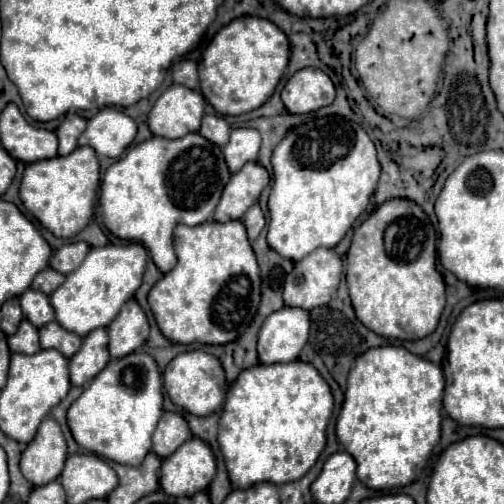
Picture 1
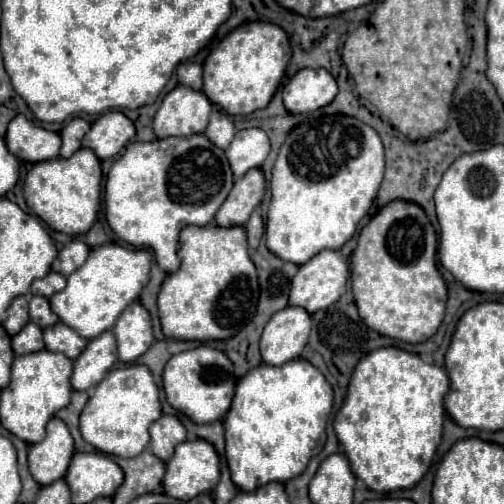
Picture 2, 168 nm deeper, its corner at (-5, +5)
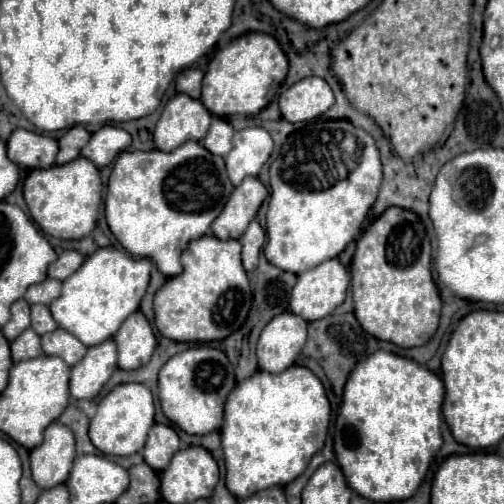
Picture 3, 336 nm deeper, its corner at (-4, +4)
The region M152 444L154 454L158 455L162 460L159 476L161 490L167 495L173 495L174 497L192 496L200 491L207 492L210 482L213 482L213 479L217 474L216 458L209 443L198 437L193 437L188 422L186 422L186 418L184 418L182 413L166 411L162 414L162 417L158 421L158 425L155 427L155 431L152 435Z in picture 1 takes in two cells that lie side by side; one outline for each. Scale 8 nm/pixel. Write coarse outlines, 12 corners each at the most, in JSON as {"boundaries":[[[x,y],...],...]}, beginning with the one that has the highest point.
{"boundaries":[[[166,411],[152,435],[161,460],[193,437],[182,413]],[[187,439],[162,460],[160,489],[207,492],[217,474],[209,443]]]}

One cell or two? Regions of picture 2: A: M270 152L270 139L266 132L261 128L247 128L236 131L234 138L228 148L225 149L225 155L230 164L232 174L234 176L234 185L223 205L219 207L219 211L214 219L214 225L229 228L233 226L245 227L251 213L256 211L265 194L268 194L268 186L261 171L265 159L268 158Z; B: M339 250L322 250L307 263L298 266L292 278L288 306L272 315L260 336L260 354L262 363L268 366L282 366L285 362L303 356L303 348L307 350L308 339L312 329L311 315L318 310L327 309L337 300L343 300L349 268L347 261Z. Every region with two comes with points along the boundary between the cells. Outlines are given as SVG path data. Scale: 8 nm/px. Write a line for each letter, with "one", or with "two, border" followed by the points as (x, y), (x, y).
A: two, border (260, 169), (258, 167), (251, 168), (241, 177), (234, 179)
B: two, border (288, 305), (302, 307), (310, 315)

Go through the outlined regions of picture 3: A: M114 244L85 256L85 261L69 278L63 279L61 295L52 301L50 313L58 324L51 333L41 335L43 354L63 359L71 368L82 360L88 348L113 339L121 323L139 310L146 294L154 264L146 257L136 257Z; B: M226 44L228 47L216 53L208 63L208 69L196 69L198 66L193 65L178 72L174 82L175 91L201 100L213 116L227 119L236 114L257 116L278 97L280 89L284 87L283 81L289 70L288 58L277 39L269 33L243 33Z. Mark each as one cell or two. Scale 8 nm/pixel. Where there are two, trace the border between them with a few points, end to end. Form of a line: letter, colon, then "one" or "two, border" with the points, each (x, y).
A: two, border (58, 328), (64, 328), (71, 332), (89, 347)
B: two, border (204, 69), (200, 85), (200, 99)

